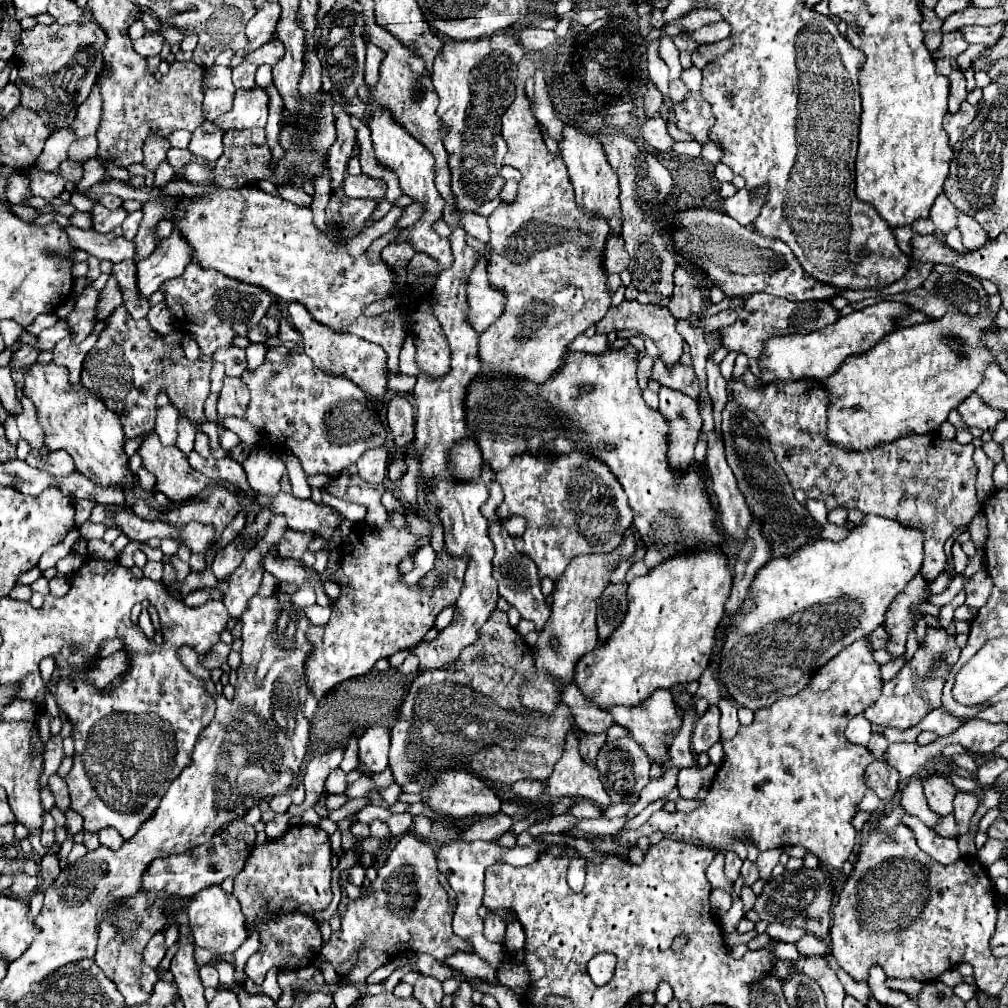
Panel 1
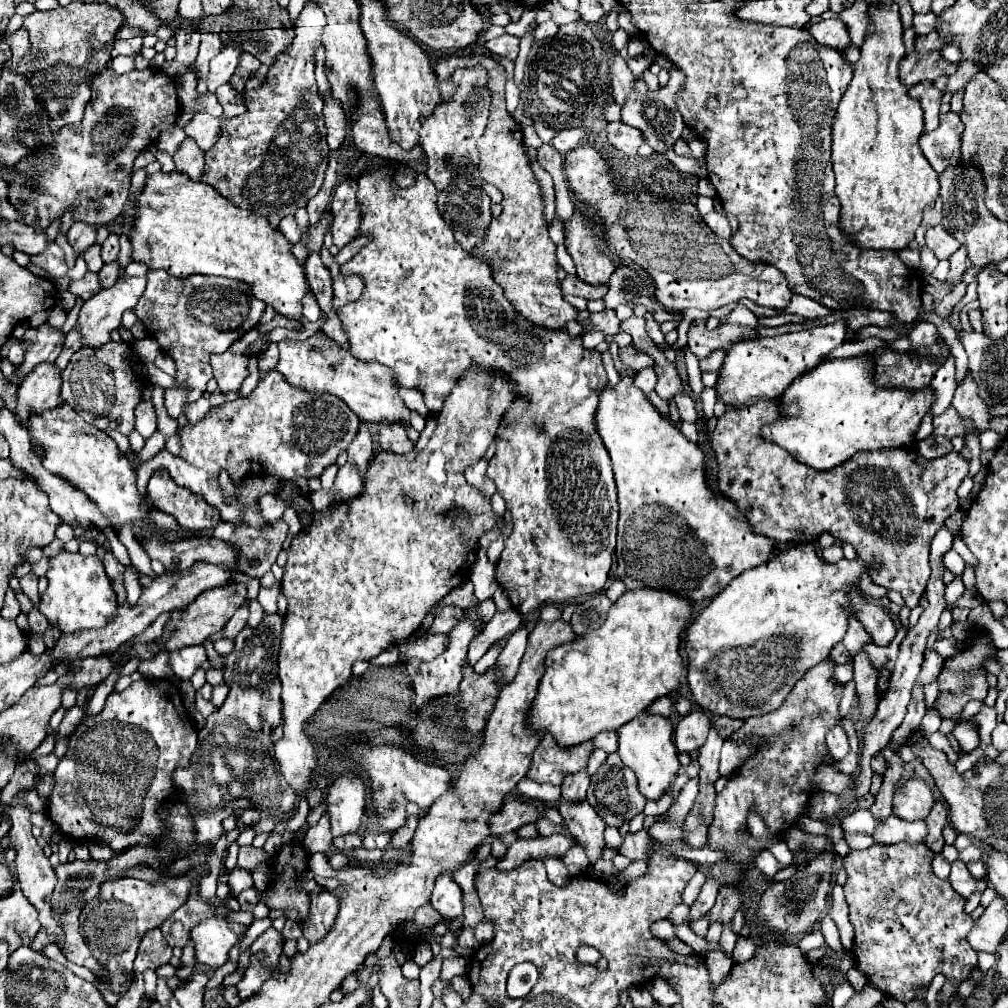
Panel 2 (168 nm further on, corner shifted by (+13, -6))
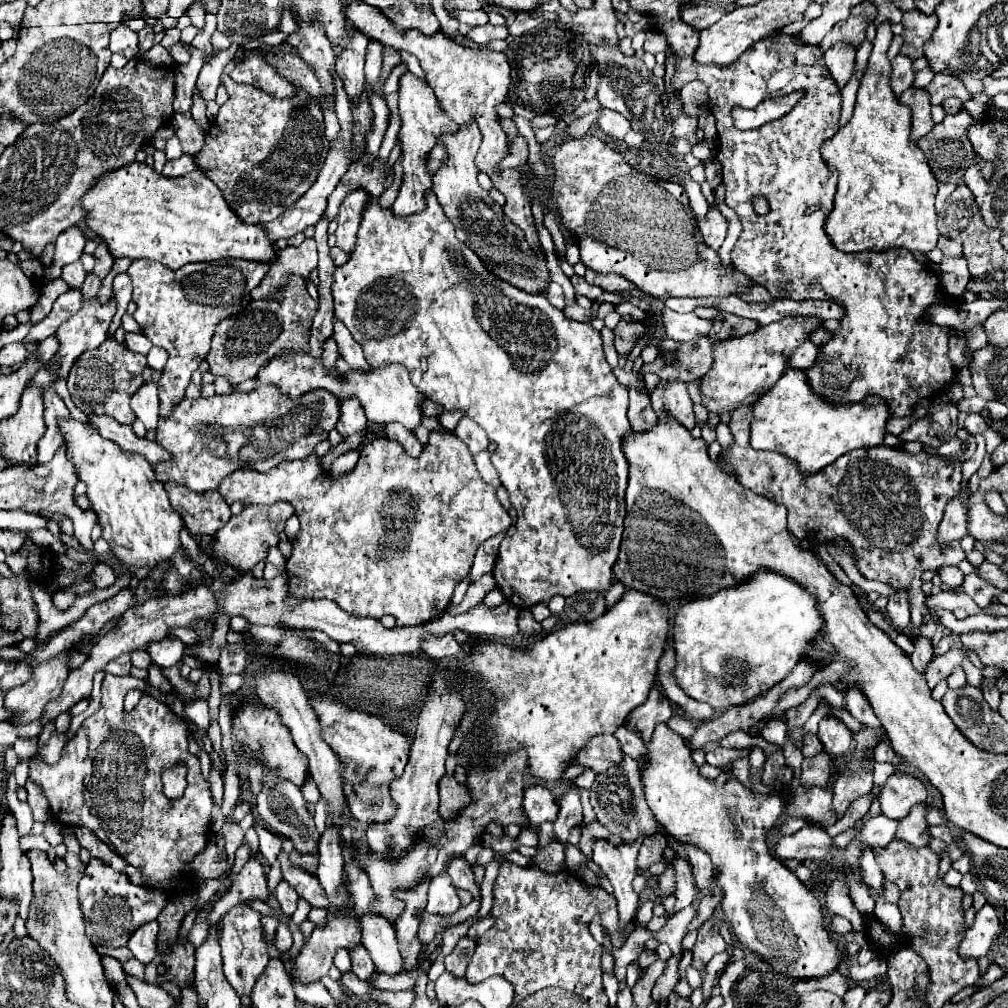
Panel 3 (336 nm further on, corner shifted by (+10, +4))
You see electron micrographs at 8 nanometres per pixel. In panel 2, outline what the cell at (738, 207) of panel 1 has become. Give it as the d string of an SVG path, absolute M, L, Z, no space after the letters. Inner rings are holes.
M709 212L707 216L703 216L703 220L713 230L713 234L717 234L717 236L721 236L725 240L731 238L731 226L729 226L729 222L727 222L727 218L723 214Z

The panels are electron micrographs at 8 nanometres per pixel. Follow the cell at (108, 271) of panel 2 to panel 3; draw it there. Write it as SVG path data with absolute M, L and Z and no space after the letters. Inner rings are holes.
M90 272L90 274L86 276L86 282L82 284L82 294L84 294L84 300L94 298L94 296L98 294L100 286L102 286L102 278L98 278L94 272Z

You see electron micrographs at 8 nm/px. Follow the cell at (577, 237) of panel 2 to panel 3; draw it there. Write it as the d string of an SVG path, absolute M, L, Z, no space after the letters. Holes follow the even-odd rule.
M590 268L586 270L584 278L586 278L586 282L596 284L602 290L608 290L608 292L630 292L630 288L632 288L632 284L626 278L618 276L618 274L598 274Z

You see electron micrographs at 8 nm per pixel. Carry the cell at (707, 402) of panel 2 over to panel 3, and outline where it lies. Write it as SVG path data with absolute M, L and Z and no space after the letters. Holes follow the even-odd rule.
M720 422L715 428L717 441L720 443L721 447L728 448L733 442L733 436L729 426L723 422Z

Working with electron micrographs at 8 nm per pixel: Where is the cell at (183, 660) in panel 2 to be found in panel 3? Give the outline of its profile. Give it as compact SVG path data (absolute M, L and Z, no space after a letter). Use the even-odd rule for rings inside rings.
M176 636L166 638L166 642L154 642L154 646L150 646L150 658L154 664L162 666L162 668L170 668L174 664L178 664L184 656L184 642Z

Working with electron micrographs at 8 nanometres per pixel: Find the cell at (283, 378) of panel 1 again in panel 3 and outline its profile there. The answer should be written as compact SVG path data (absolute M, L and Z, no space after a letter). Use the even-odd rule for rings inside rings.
M258 386L250 392L234 392L228 396L212 396L190 402L184 398L170 418L160 418L156 428L156 440L162 444L174 460L166 466L156 466L158 482L178 482L196 492L218 490L220 482L240 468L252 468L268 472L284 460L302 460L314 454L318 442L328 440L328 432L336 428L340 418L340 400L328 390L310 390L300 398L286 398L278 386Z

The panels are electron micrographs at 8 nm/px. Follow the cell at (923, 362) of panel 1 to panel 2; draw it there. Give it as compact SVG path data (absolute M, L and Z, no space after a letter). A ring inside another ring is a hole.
M869 354L849 360L823 362L819 364L819 368L805 372L779 398L781 418L761 428L763 440L769 440L771 444L779 444L797 462L807 464L815 470L831 470L843 464L845 460L849 460L857 452L871 452L883 448L909 448L913 444L913 434L919 428L921 418L927 414L929 406L933 404L933 390L931 388L915 390L915 392L883 390L883 388L875 388L873 376L875 376L875 364Z

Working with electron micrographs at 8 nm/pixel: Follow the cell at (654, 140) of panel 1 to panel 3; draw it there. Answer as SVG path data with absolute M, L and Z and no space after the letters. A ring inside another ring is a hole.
M602 108L598 124L606 134L610 134L614 138L624 138L632 130L630 122L622 114L618 114L614 110L608 110L608 108Z

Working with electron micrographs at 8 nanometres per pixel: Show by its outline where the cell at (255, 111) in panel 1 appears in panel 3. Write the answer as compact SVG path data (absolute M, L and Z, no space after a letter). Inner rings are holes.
M176 112L170 122L172 122L174 132L180 138L182 148L184 148L186 154L194 156L196 152L202 150L204 138L206 138L206 130L198 122L194 122L194 118L186 118L184 114L178 114Z

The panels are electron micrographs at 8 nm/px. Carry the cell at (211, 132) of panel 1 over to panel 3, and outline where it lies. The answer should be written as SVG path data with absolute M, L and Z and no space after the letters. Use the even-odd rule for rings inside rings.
M180 156L176 160L168 160L162 174L166 176L184 176L184 174L190 174L192 170L196 170L196 162L194 162L194 156Z

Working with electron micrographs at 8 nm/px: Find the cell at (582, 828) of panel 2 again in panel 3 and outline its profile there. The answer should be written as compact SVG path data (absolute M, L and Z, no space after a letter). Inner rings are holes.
M640 835L632 845L614 846L606 838L592 840L592 860L608 876L614 886L614 896L618 900L620 922L626 924L636 916L638 894L632 890L632 880L636 876L636 854L646 837Z

